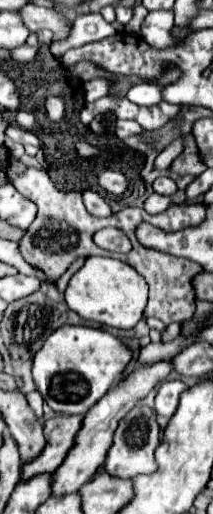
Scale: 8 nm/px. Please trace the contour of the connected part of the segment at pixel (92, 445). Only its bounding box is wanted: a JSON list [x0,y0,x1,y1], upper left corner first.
[50,361,170,497]

